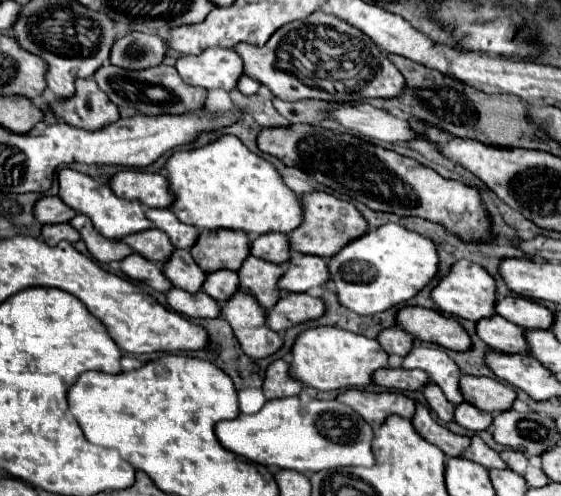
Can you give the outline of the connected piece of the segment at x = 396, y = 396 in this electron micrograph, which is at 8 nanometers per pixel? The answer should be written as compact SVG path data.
M347 389L337 395L339 403L349 405L353 411L359 411L363 419L371 427L379 427L387 415L401 415L411 419L415 411L415 401L399 391L383 391L383 393L369 393L361 389Z

